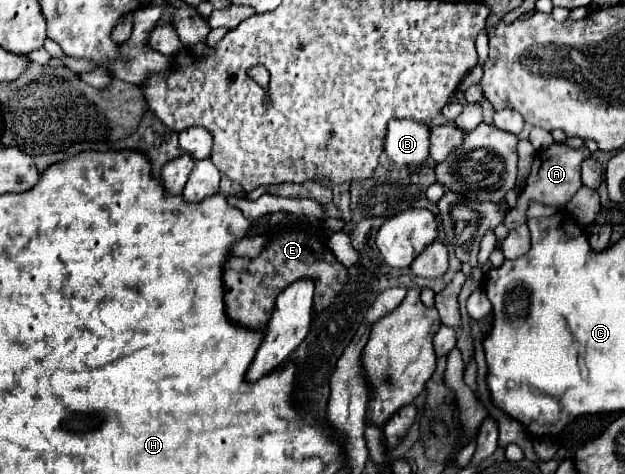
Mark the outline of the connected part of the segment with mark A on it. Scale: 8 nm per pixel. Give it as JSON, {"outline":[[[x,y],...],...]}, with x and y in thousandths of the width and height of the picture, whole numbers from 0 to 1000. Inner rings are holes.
{"outline":[[[886,302],[883,310],[861,319],[854,348],[851,348],[851,365],[842,378],[842,395],[835,399],[835,407],[829,411],[829,432],[826,441],[813,445],[813,454],[806,458],[806,475],[813,483],[826,483],[829,475],[835,475],[838,466],[838,449],[845,437],[845,424],[861,424],[867,432],[909,432],[909,424],[922,411],[922,403],[934,390],[931,386],[931,365],[928,365],[928,344],[934,331],[941,331],[941,314],[909,314],[902,302]]]}

